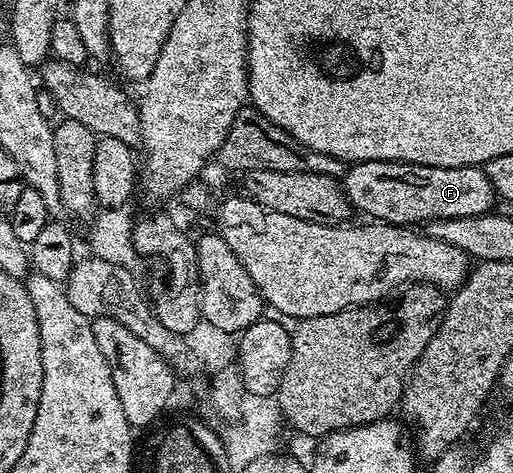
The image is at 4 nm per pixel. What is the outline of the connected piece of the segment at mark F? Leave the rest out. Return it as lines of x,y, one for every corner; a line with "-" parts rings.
356,162
345,171
340,183
355,211
363,210
371,219
391,222
393,226
413,227
418,224
414,222
480,216
491,213
496,203
494,189
482,166
436,168
411,162

